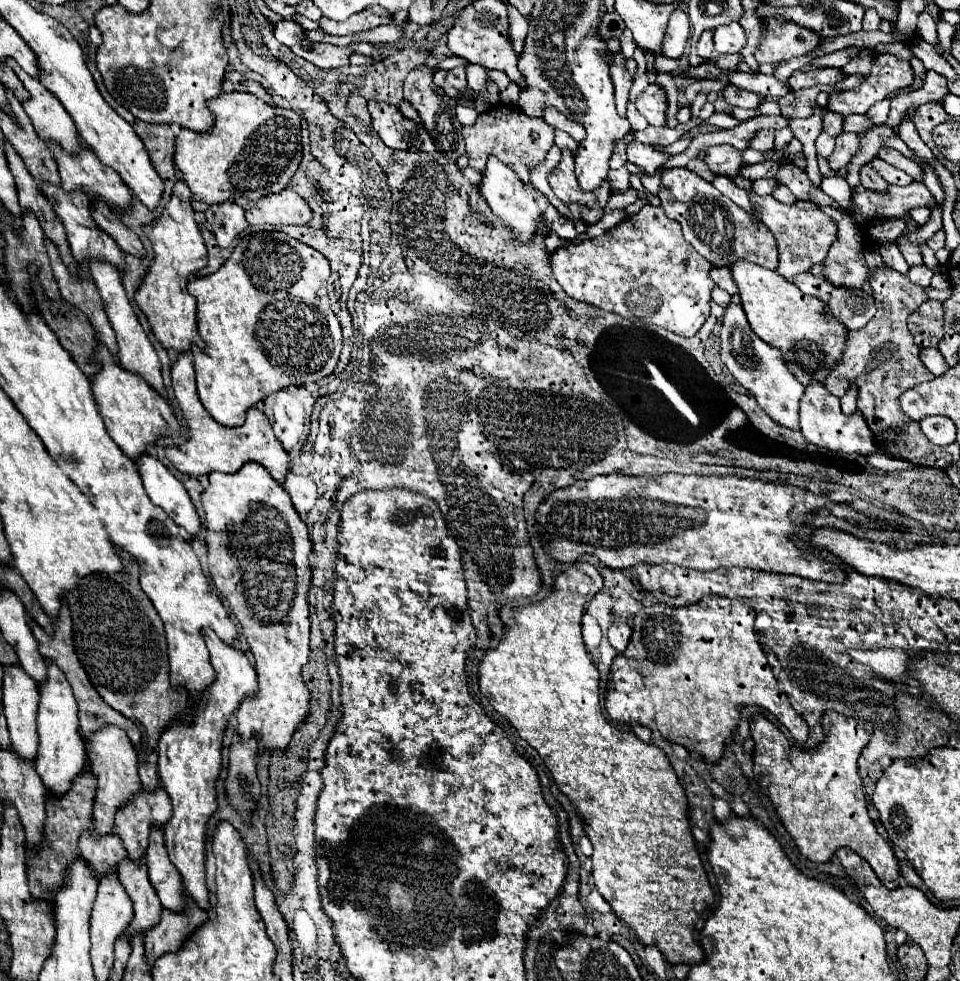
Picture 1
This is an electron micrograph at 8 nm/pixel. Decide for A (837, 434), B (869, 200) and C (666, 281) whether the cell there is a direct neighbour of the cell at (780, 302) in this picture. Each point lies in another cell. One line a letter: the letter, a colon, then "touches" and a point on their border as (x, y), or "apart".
A: touches (813, 381)
B: apart
C: apart

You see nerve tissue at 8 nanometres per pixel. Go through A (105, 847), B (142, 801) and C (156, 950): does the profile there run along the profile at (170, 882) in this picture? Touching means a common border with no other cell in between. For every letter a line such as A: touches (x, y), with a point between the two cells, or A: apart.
A: apart
B: touches (148, 837)
C: touches (177, 910)

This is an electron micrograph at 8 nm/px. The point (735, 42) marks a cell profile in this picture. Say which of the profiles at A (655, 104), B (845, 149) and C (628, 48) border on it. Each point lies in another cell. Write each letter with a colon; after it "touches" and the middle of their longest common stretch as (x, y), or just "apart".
A: apart
B: apart
C: apart

